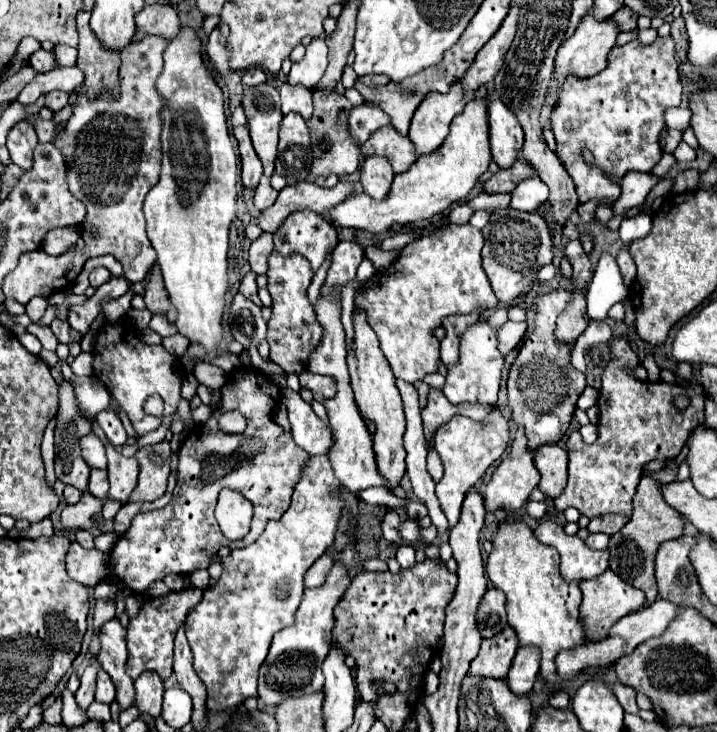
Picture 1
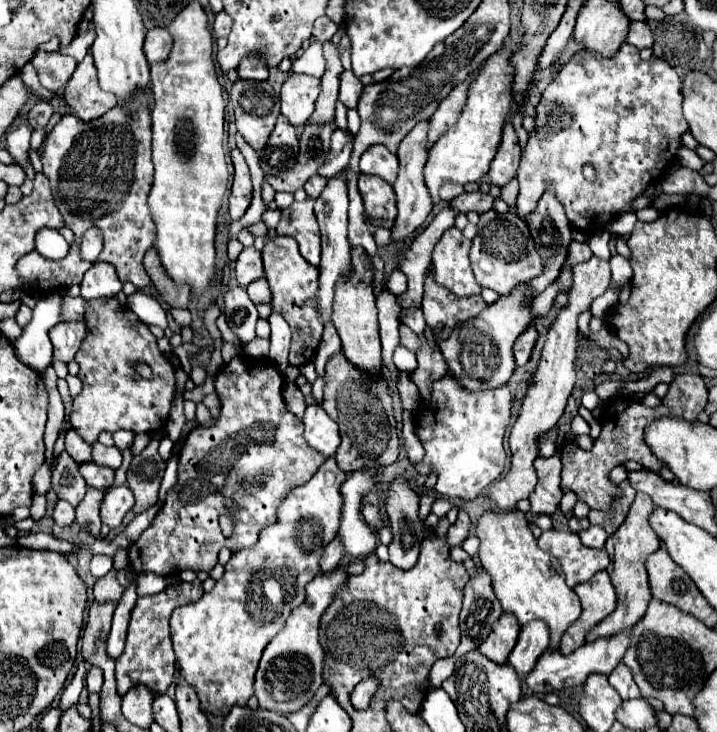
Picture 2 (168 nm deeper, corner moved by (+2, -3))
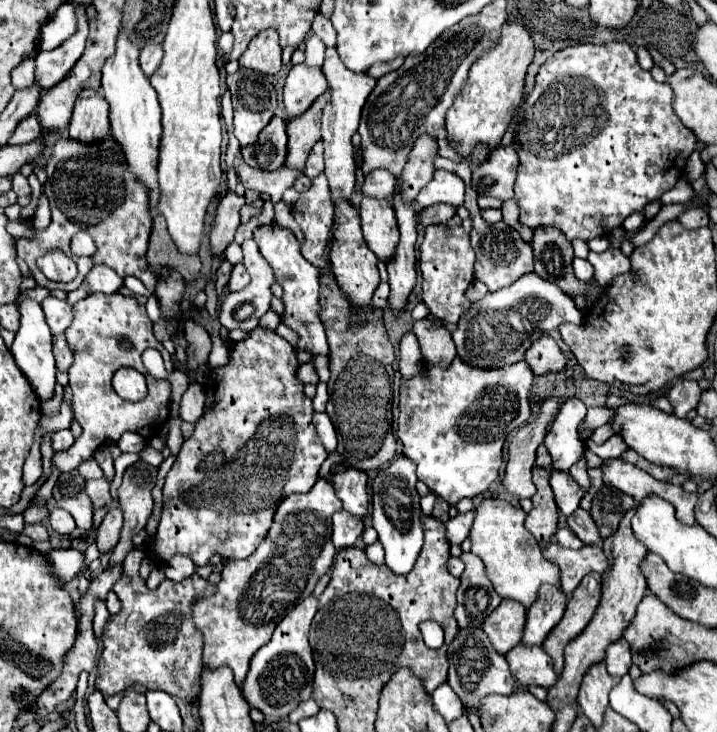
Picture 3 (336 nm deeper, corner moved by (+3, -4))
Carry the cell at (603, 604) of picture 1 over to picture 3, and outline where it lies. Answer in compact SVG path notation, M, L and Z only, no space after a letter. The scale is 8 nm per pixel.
M590 572L588 576L584 576L580 586L572 592L562 620L556 624L556 628L550 632L550 636L542 644L544 652L554 660L554 672L558 672L558 676L564 666L566 644L572 638L576 638L594 616L594 610L600 602L600 586L602 586L600 580L602 578L598 572Z

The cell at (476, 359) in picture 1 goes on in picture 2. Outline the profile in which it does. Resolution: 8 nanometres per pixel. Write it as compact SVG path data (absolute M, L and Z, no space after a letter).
M517 285L509 295L501 297L493 305L487 305L487 309L483 309L475 319L469 319L467 323L455 327L449 339L439 339L439 349L449 371L455 375L455 381L461 383L461 387L467 387L467 391L503 387L513 375L515 361L511 355L511 347L519 333L525 331L527 325L531 325L533 321L533 315L529 313L531 301L521 307L523 297L527 297L527 287Z

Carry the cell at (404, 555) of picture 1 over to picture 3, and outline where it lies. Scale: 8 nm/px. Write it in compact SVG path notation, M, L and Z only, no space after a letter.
M398 456L386 468L376 470L376 478L372 480L372 526L378 532L378 540L386 550L386 566L394 574L408 574L414 566L420 548L422 548L422 528L420 528L420 496L416 492L416 464Z

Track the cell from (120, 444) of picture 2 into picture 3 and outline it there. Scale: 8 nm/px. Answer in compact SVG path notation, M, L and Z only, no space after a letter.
M126 432L122 434L122 438L118 440L118 446L122 452L134 452L134 454L140 454L146 446L146 440L140 436L140 434L134 434L134 432Z

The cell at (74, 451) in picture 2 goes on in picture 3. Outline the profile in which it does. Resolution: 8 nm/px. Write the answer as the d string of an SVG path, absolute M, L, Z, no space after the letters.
M58 430L52 434L52 448L54 450L68 450L74 444L74 436L70 430Z

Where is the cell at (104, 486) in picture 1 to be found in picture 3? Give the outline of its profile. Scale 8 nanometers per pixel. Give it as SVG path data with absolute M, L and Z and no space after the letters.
M92 458L92 460L84 460L80 466L78 466L78 472L80 476L84 476L86 480L90 478L102 478L102 468L98 466L98 462Z

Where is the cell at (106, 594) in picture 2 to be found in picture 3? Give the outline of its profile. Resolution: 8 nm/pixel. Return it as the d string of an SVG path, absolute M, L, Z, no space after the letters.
M138 460L126 468L122 486L118 488L120 508L124 514L124 528L122 528L122 538L110 556L110 564L124 562L126 554L134 548L132 536L146 526L154 504L152 488L156 484L156 472L158 468L146 464L144 460Z

